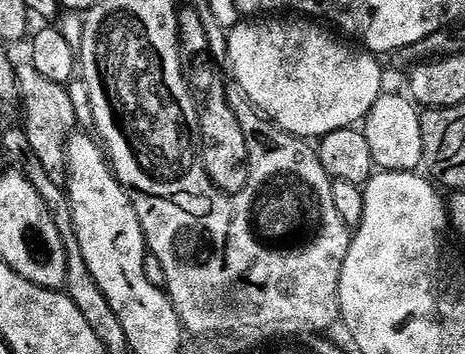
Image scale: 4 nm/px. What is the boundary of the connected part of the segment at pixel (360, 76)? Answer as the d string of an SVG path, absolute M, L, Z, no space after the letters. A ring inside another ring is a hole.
M311 18L256 20L259 20L256 24L240 22L227 32L225 64L231 67L230 79L237 81L240 90L267 120L290 136L322 138L367 119L373 102L384 91L383 72L374 55L344 42L334 31Z

